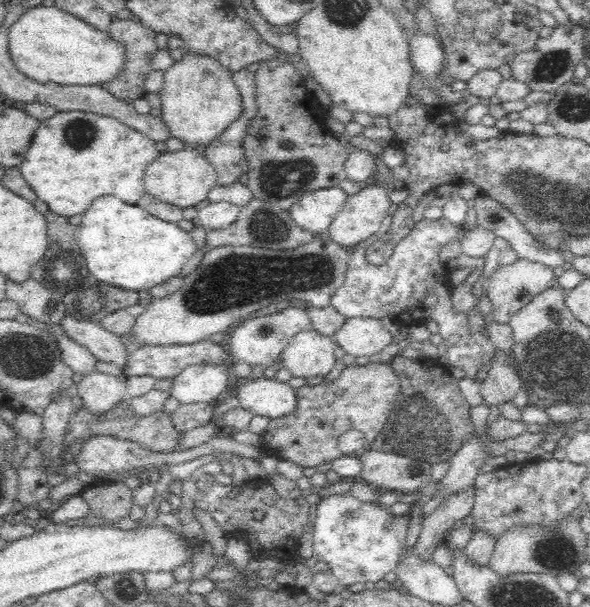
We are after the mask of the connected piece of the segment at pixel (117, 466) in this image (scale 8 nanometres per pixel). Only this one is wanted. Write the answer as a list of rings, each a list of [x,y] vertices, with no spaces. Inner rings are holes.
[[[110,436],[86,439],[74,463],[81,472],[98,477],[148,467],[151,451],[142,445]]]

